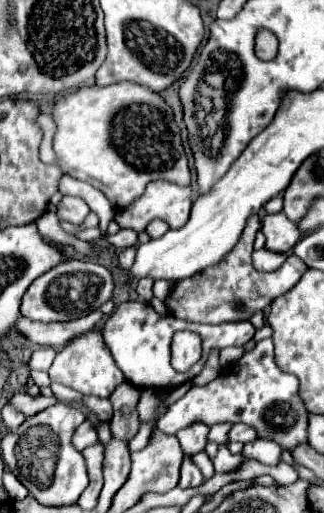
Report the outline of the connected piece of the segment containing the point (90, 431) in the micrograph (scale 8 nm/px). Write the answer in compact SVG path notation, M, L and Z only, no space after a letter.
M86 419L86 421L76 429L76 435L74 435L74 447L80 447L80 451L82 451L86 445L94 445L94 443L98 443L96 427L92 425L90 419Z

